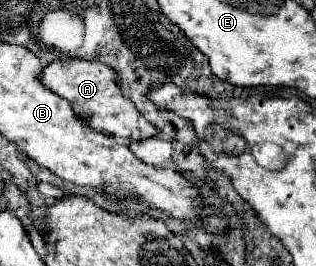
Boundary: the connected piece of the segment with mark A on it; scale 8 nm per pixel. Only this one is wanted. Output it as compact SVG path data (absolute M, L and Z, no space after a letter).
M61 57L43 67L39 81L47 89L53 89L53 93L67 99L73 111L81 119L85 119L87 125L93 127L95 131L121 139L149 139L157 135L157 129L139 113L139 109L131 103L131 99L121 95L121 89L115 83L113 69L109 69L103 63Z

